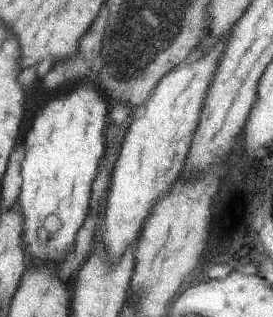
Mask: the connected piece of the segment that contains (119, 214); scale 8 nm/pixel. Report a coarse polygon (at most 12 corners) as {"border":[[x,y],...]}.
{"border":[[230,36],[162,76],[112,158],[110,264],[179,179]]}

